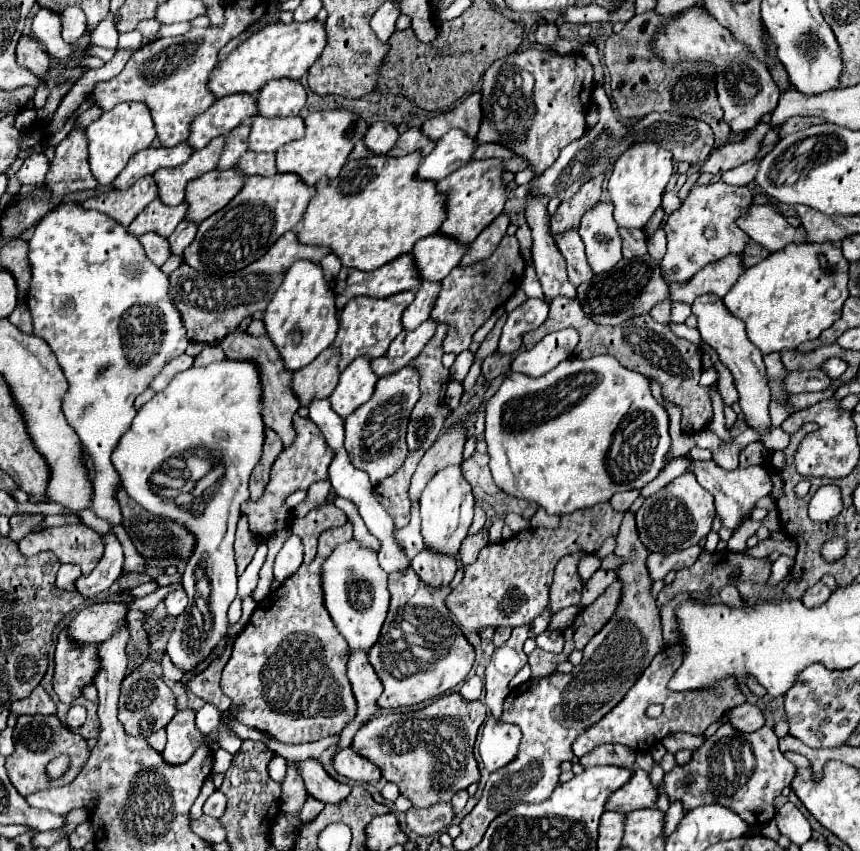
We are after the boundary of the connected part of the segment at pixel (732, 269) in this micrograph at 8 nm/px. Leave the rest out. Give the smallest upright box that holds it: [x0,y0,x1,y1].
[670,255,746,303]

